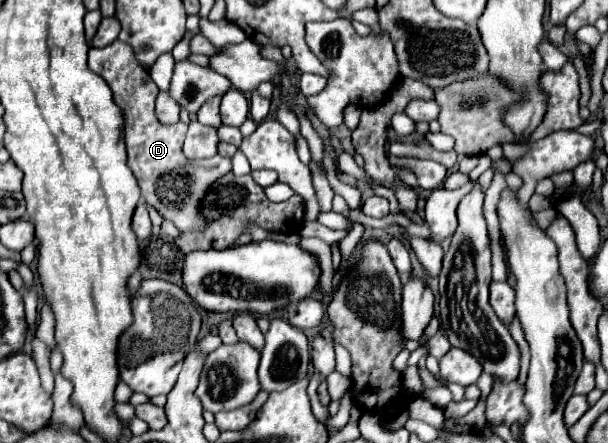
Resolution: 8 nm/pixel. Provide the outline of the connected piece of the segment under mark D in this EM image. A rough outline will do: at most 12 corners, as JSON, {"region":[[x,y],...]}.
{"region":[[116,40],[88,66],[124,112],[144,202],[182,232],[230,158],[182,156],[188,126],[158,124],[160,90]]}

